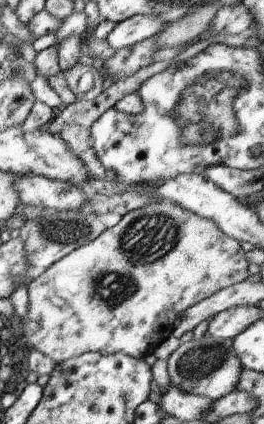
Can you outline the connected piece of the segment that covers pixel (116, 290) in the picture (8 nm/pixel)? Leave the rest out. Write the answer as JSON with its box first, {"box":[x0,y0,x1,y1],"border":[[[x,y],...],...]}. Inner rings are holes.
{"box":[21,201,247,364],"border":[[[165,201],[143,206],[138,210],[131,210],[122,215],[117,224],[104,229],[93,241],[74,249],[65,257],[52,263],[45,271],[36,273],[26,285],[28,312],[24,318],[21,318],[21,327],[26,339],[25,345],[30,350],[39,350],[42,354],[48,355],[57,364],[85,352],[99,352],[102,354],[123,352],[134,358],[143,358],[165,338],[182,311],[217,293],[220,289],[247,278],[247,265],[245,254],[241,250],[239,242],[223,233],[217,227],[217,224],[214,224],[209,218],[199,217],[196,213],[186,210],[176,203]]]}

